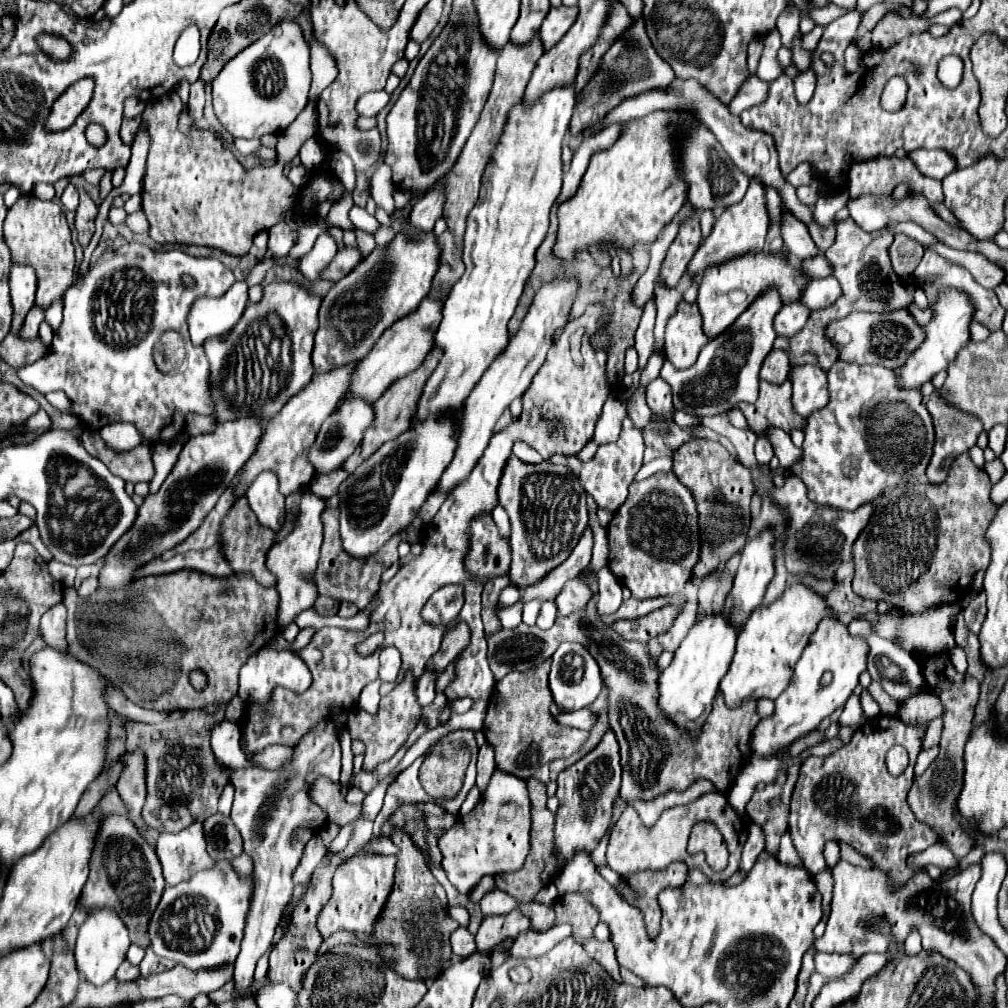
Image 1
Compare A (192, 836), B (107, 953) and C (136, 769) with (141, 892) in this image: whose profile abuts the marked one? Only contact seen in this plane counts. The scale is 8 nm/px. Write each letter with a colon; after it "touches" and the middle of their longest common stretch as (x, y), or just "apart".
A: touches (159, 863)
B: touches (119, 917)
C: touches (132, 822)

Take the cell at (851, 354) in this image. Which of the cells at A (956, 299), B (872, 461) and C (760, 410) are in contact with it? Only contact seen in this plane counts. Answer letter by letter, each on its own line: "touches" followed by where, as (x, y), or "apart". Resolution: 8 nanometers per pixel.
A: touches (913, 350)
B: touches (866, 364)
C: apart

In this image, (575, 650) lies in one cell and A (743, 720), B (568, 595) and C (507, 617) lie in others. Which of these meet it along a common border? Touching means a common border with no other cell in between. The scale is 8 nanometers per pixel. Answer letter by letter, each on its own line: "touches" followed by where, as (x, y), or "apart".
A: touches (587, 651)
B: apart
C: apart

